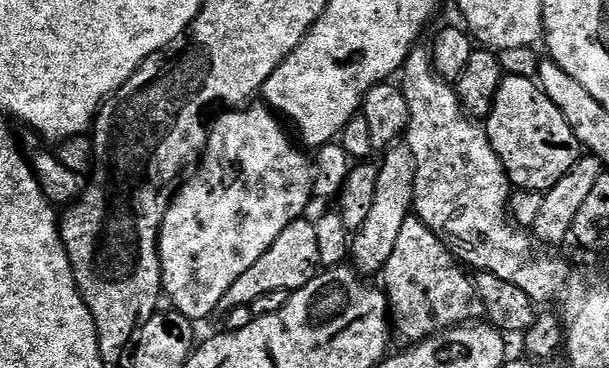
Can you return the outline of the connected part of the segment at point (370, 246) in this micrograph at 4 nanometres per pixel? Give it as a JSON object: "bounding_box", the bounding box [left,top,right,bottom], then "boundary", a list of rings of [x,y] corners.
{"bounding_box":[350,145,417,274],"boundary":[[[395,145],[383,154],[380,161],[377,184],[374,186],[374,204],[366,214],[366,223],[355,230],[350,241],[350,261],[357,274],[383,274],[384,264],[390,259],[398,234],[406,219],[413,216],[416,199],[417,160],[406,145]]]}

